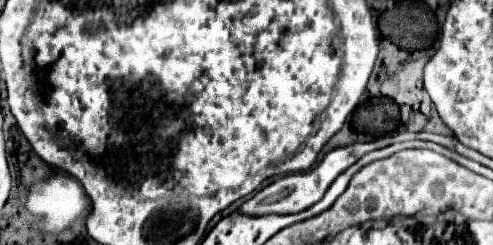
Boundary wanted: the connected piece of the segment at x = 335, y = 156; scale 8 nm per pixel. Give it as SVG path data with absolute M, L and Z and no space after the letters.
M406 133L386 135L386 137L380 137L380 139L370 141L370 143L354 143L354 145L348 145L348 147L338 147L338 149L330 151L330 153L320 161L318 167L314 167L314 169L310 169L310 171L304 171L304 173L292 173L292 175L280 177L280 179L276 179L274 183L266 185L262 191L258 191L254 197L250 197L250 199L240 207L240 213L246 213L246 215L268 215L268 213L288 215L288 213L300 213L300 211L312 207L316 201L320 201L322 195L326 193L326 189L332 185L332 181L334 181L342 171L346 171L352 163L356 163L364 153L374 151L374 149L382 149L382 147L392 145L392 143L398 143L398 141L406 141Z

